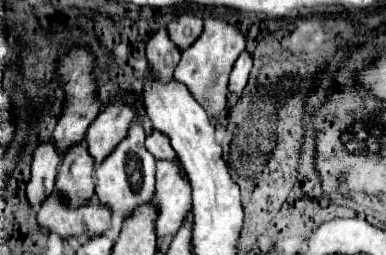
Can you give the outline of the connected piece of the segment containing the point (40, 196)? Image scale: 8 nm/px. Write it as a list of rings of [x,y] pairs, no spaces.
[[[42,143],[34,151],[32,179],[26,187],[28,201],[34,209],[38,209],[48,199],[48,195],[52,195],[60,161],[62,161],[62,157],[58,157],[58,153],[54,153],[52,143]]]

